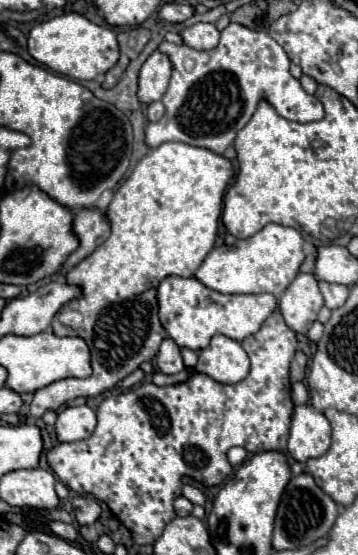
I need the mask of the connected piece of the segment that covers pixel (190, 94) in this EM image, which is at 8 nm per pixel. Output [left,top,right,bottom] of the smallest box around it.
[145,22,325,154]

